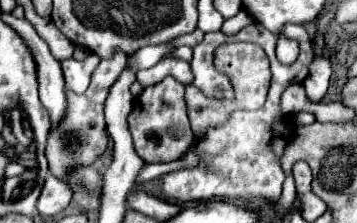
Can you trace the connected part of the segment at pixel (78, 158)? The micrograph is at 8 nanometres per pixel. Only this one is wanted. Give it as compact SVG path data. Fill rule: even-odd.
M114 54L114 58L110 58L110 60L100 60L98 68L92 74L90 86L84 94L76 96L70 90L66 92L66 100L68 100L66 114L50 130L48 140L46 140L46 160L50 164L50 172L56 178L66 180L70 176L70 170L74 170L76 166L94 164L94 160L106 150L108 132L106 132L106 122L104 122L104 102L106 102L106 96L108 96L112 84L116 82L118 74L124 70L126 60L128 58L124 54Z

